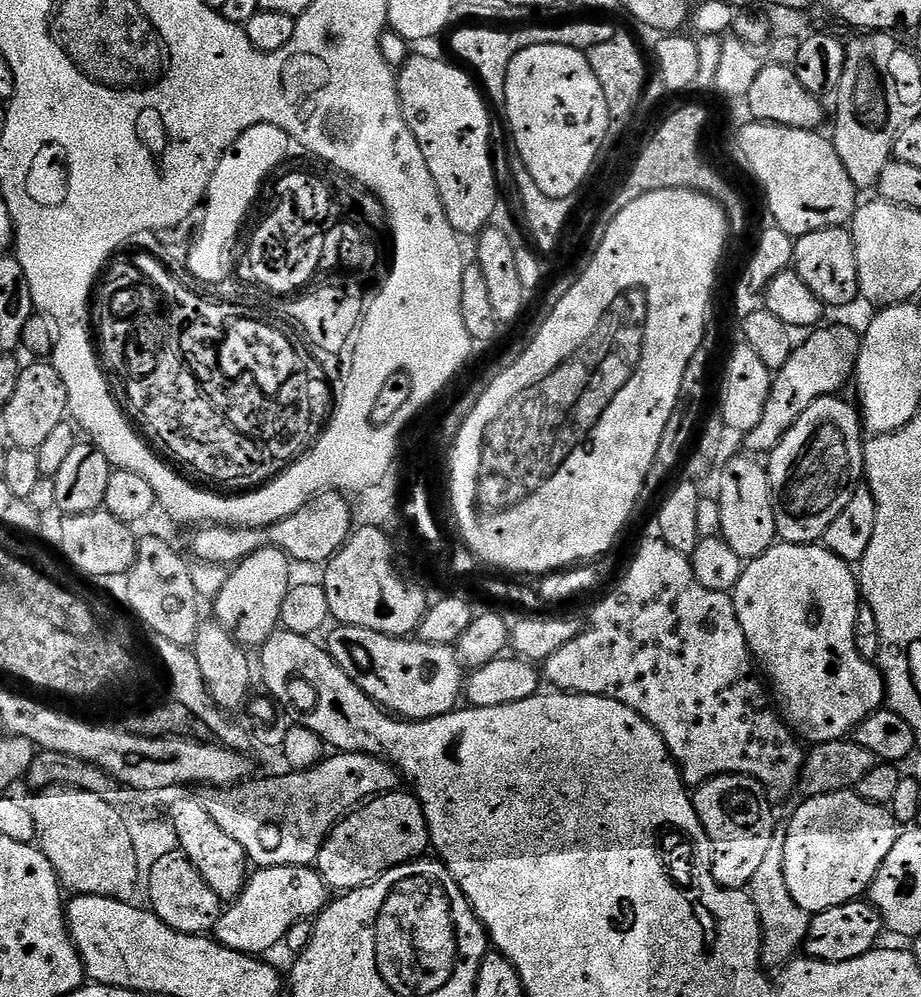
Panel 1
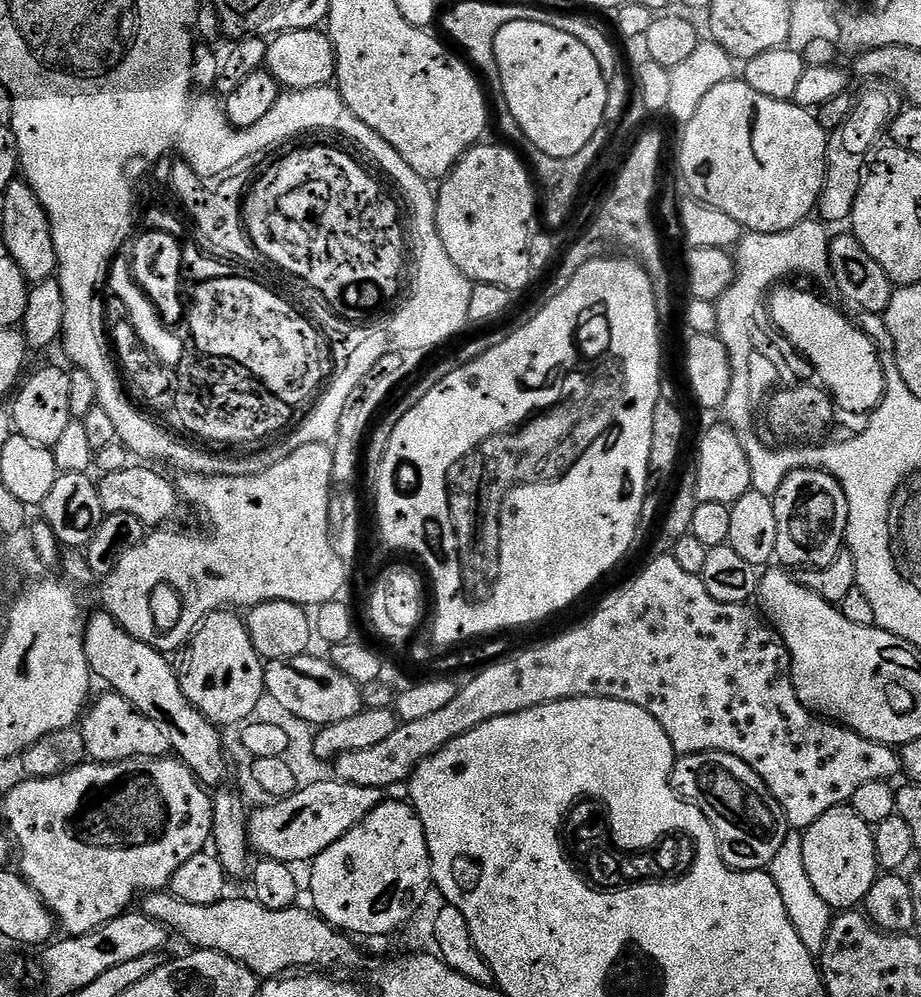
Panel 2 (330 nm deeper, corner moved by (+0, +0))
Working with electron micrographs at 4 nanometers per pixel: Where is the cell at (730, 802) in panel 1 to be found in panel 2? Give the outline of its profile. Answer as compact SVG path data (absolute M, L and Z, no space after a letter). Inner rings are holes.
M699 752L680 756L672 768L672 789L681 800L686 800L698 810L702 810L714 830L724 863L738 872L767 869L774 854L778 854L778 849L782 847L782 842L786 842L790 829L782 806L770 794L766 782L762 782L762 778L758 778L758 774L754 774L754 770L750 770L750 766L746 766L746 762L736 756L725 752Z

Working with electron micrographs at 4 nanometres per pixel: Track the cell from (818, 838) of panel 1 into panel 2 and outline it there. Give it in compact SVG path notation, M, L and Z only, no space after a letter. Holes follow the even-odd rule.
M850 806L826 810L818 822L803 829L802 858L806 861L806 874L810 874L810 883L818 890L822 902L832 909L852 910L867 901L868 891L878 878L873 831L873 825L862 822Z

